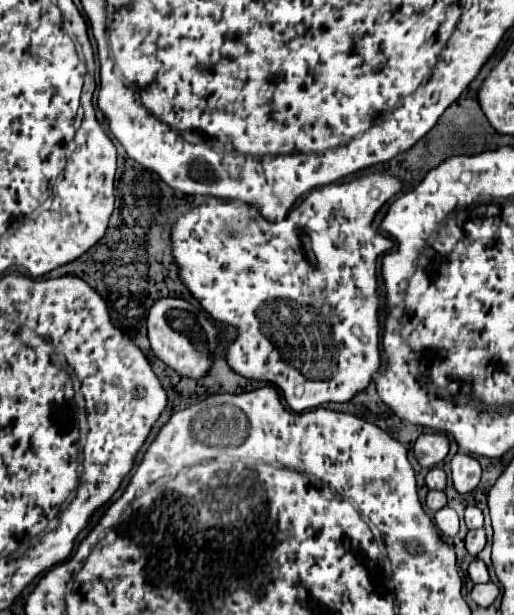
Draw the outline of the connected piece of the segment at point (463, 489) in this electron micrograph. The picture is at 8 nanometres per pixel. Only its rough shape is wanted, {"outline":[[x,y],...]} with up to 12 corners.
{"outline":[[466,453],[452,457],[452,483],[470,493],[480,483],[480,463]]}

